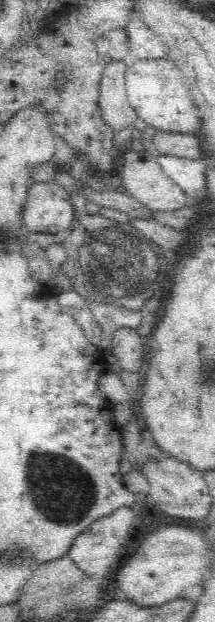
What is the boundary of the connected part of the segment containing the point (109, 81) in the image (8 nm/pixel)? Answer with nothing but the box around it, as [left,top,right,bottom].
[97,60,137,131]

